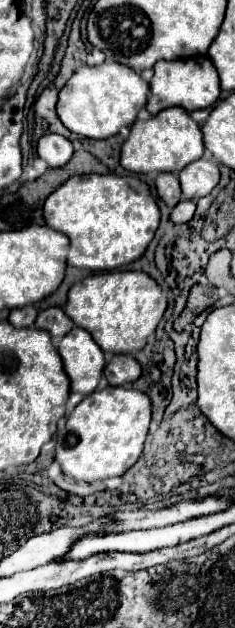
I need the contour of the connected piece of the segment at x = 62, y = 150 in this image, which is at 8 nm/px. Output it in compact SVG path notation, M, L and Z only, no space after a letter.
M47 134L37 144L37 154L43 158L51 168L65 166L73 156L73 144L61 134Z

